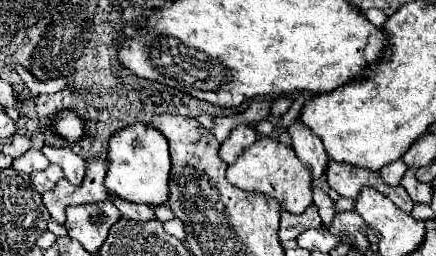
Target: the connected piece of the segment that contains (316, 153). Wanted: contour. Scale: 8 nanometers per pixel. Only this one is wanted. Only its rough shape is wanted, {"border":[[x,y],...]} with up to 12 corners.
{"border":[[296,120],[288,128],[302,166],[318,180],[328,168],[322,142]]}

